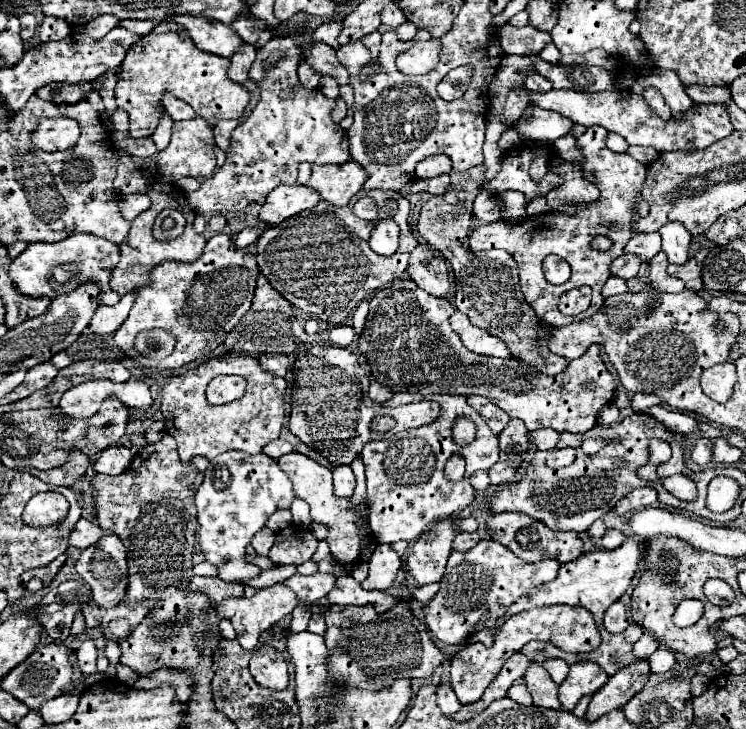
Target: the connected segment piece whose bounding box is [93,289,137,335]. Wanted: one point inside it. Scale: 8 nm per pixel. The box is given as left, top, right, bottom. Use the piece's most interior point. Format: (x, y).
(107, 318)

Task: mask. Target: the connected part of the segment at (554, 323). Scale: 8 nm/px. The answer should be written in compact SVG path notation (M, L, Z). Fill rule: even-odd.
M591 127L585 133L577 135L577 149L583 157L581 171L583 171L585 179L595 181L595 185L601 191L601 197L597 201L577 203L573 215L569 215L565 211L549 211L549 213L543 213L543 215L537 215L537 217L527 217L519 223L509 223L509 221L499 219L499 221L493 221L493 223L479 225L469 235L469 249L473 253L493 249L493 247L503 247L505 251L511 251L511 257L519 265L519 279L521 279L523 297L533 307L537 317L543 319L545 323L549 323L551 327L565 327L573 321L589 319L595 313L595 309L599 309L599 305L603 303L601 287L611 277L609 265L615 257L623 255L623 245L633 235L631 229L635 227L637 199L639 199L641 187L645 185L645 179L647 179L647 167L643 163L635 161L633 157L629 157L627 153L611 151L605 145L605 139L607 139L607 129L603 129L603 127ZM597 233L603 233L603 235L613 239L613 247L607 253L599 253L599 251L593 251L589 247L589 243L593 241L593 237ZM551 253L559 255L561 259L565 259L573 267L571 279L563 285L551 285L541 275L541 263ZM581 285L589 285L593 289L591 305L581 315L565 317L557 309L559 295L573 289L573 287L581 287Z

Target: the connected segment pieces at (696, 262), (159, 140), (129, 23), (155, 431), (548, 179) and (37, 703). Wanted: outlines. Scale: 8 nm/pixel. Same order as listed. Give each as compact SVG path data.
M701 247L701 249L693 255L693 259L689 259L687 263L683 263L683 265L671 263L671 265L667 267L667 273L673 275L673 277L683 279L683 283L685 283L687 289L691 289L691 291L701 291L701 289L703 289L703 283L701 283L701 263L703 263L703 259L705 259L707 253L709 253L709 247Z
M161 107L161 115L159 115L159 125L157 125L155 133L151 135L159 151L167 147L167 141L169 141L169 137L171 137L171 125L173 125L173 119L171 119L171 117L167 115L165 107Z
M123 19L123 21L119 21L119 27L127 27L131 33L139 33L139 35L149 33L155 25L157 25L157 23L153 23L153 21L133 21L133 19Z
M153 421L151 425L149 425L149 429L143 433L143 437L145 437L145 443L157 443L161 437L163 437L163 427L165 423L163 421Z
M515 147L511 151L505 153L503 157L503 167L501 171L497 173L497 177L493 177L489 183L487 183L487 189L493 191L493 193L503 193L507 189L515 189L515 191L521 191L527 195L527 201L531 201L537 193L547 193L553 185L557 185L561 179L555 175L555 173L547 173L545 179L535 185L535 181L531 181L529 177L529 165L531 165L531 149L529 147Z
M49 643L43 645L39 651L31 653L21 665L17 665L15 669L11 669L3 681L1 681L1 689L11 693L15 699L23 701L27 707L37 709L41 707L45 701L49 701L51 697L57 697L63 693L65 687L69 687L73 683L73 649L67 643Z

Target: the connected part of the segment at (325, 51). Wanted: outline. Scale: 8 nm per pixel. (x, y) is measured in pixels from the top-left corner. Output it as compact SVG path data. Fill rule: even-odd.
M313 43L309 47L309 51L305 53L305 61L311 65L313 71L317 71L319 75L329 75L333 79L337 79L339 87L341 87L341 97L347 101L347 115L345 119L339 123L343 129L349 129L351 123L353 123L353 109L351 109L351 103L353 103L353 89L349 87L349 73L343 69L343 65L337 61L335 57L335 49L325 45L325 43Z

